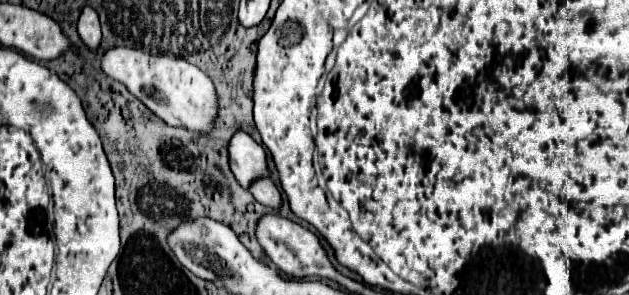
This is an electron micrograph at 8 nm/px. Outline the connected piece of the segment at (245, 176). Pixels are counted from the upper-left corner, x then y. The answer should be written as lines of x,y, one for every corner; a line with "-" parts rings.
238,130
230,140
230,168
242,188
250,188
252,180
268,178
268,160
264,148
252,136

